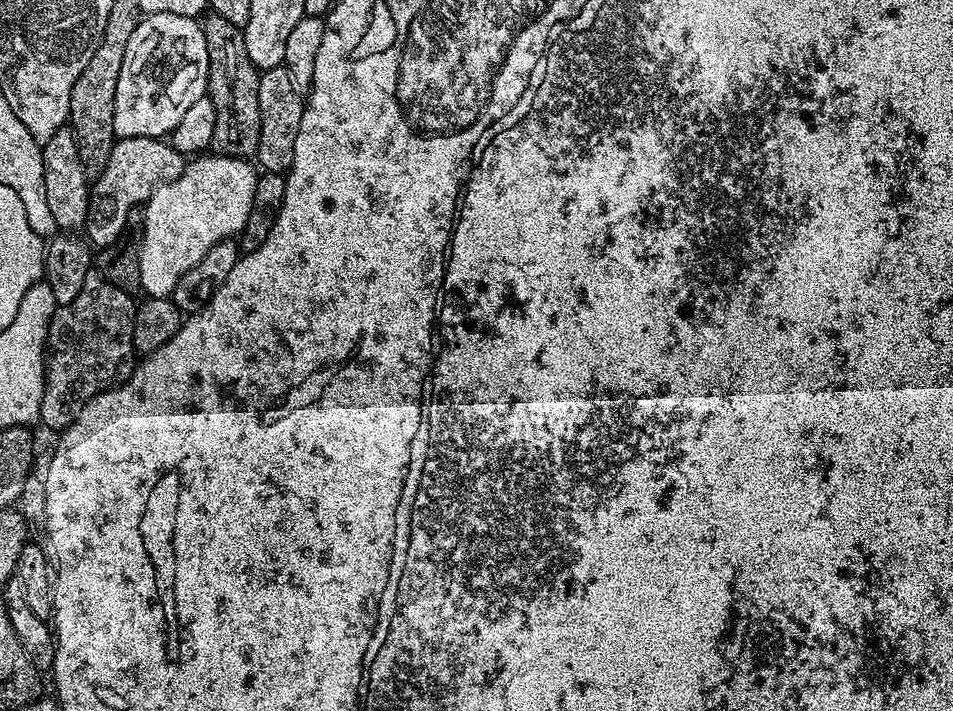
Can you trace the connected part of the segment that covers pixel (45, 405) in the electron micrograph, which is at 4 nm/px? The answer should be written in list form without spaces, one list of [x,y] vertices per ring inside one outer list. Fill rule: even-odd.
[[[90,274],[86,278],[86,282],[82,282],[82,294],[78,294],[78,298],[74,298],[74,302],[69,304],[61,304],[57,307],[56,313],[52,315],[52,319],[48,322],[48,342],[46,345],[46,355],[44,357],[44,393],[42,394],[42,402],[40,403],[40,418],[39,423],[45,424],[48,428],[56,428],[55,430],[63,430],[68,428],[73,422],[74,418],[80,413],[80,408],[90,398],[97,396],[99,392],[107,392],[121,384],[125,380],[132,377],[132,369],[138,363],[138,353],[134,346],[134,322],[136,321],[136,309],[138,307],[137,301],[132,301],[133,297],[129,293],[124,292],[118,286],[114,286],[103,276],[99,274]]]

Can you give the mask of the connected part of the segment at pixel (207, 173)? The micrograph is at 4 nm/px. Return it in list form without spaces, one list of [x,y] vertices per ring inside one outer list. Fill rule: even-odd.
[[[200,154],[185,163],[182,174],[178,178],[168,180],[152,191],[148,203],[143,205],[144,236],[139,237],[140,250],[140,288],[145,297],[171,297],[174,286],[178,286],[178,278],[186,274],[202,258],[206,258],[206,250],[210,246],[221,244],[223,240],[235,237],[243,232],[246,218],[250,218],[250,206],[254,202],[254,186],[258,168],[251,159],[242,156],[218,156]]]

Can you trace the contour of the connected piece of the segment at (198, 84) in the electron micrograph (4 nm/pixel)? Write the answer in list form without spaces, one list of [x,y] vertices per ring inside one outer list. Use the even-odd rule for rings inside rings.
[[[182,14],[145,15],[138,30],[130,34],[126,58],[122,58],[122,74],[118,74],[118,90],[114,98],[114,130],[121,140],[154,136],[167,137],[185,117],[186,110],[208,91],[208,55],[206,38],[199,19]]]

